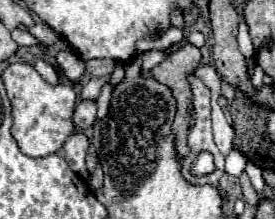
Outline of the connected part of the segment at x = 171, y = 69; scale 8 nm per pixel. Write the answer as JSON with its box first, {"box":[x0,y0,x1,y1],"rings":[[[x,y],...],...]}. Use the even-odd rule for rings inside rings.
{"box":[151,43,201,157],"rings":[[[187,43],[181,49],[169,53],[151,71],[151,75],[157,81],[161,81],[173,89],[173,95],[177,99],[177,117],[173,123],[173,133],[175,133],[177,151],[183,157],[189,155],[187,129],[191,129],[191,125],[195,125],[195,113],[191,109],[191,87],[187,85],[187,77],[199,67],[199,63],[201,63],[201,51],[197,47],[193,47],[191,43]]]}

